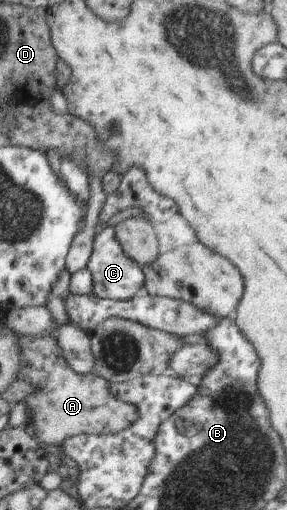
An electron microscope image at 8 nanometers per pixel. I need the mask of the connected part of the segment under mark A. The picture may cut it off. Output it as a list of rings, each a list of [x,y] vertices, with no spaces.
[[[19,336],[21,369],[18,379],[31,382],[37,390],[24,401],[27,403],[27,426],[37,441],[61,447],[67,438],[85,435],[118,434],[139,417],[136,405],[114,397],[108,391],[108,381],[96,372],[78,374],[71,369],[59,350],[56,339]]]

